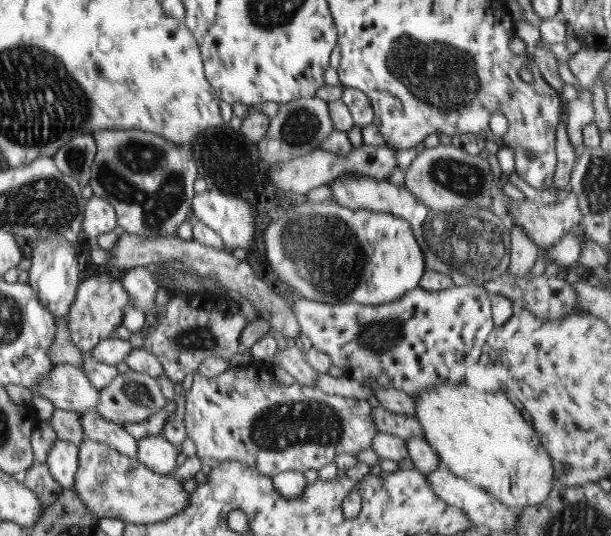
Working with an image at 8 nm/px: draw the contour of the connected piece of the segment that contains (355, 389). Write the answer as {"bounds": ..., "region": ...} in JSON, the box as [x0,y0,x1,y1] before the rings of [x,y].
{"bounds":[314,373,375,400],"region":[[[317,373],[314,387],[326,394],[339,395],[347,398],[366,400],[375,395],[375,389],[362,386],[352,377],[347,375],[332,377],[327,373]]]}

